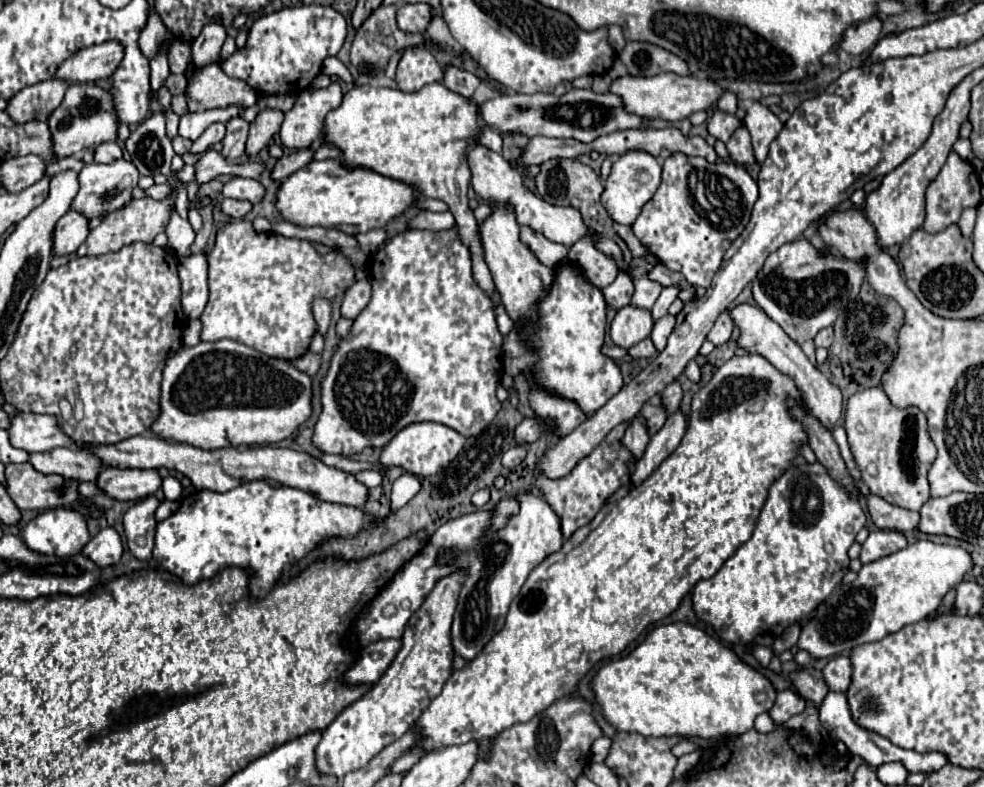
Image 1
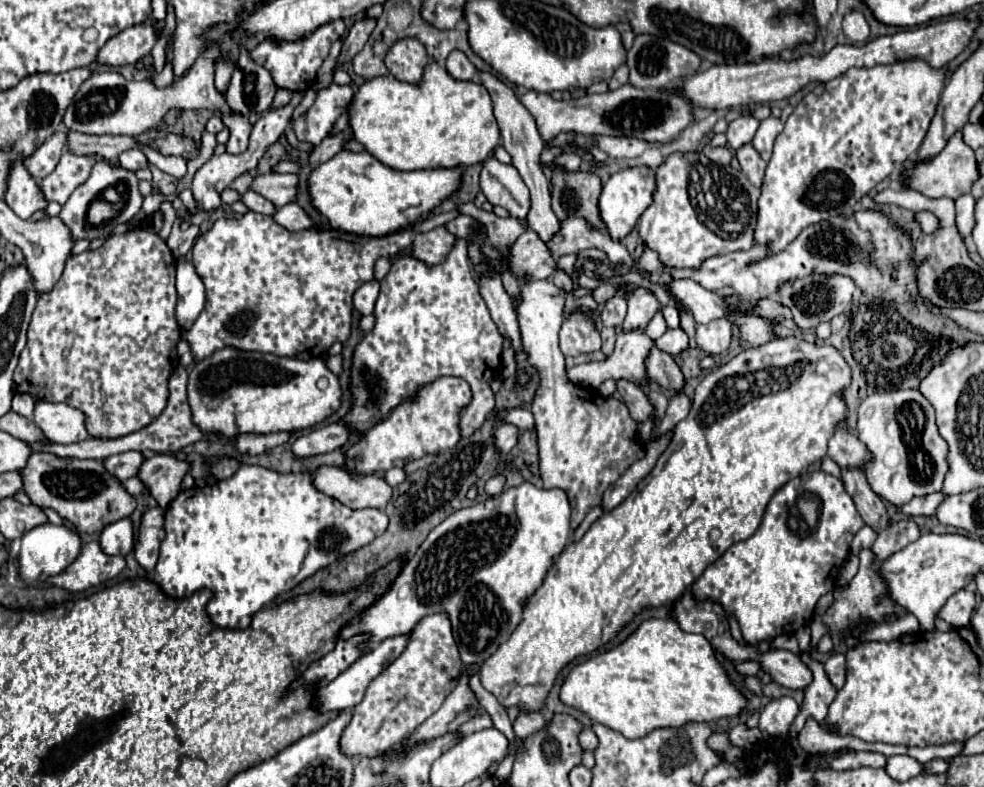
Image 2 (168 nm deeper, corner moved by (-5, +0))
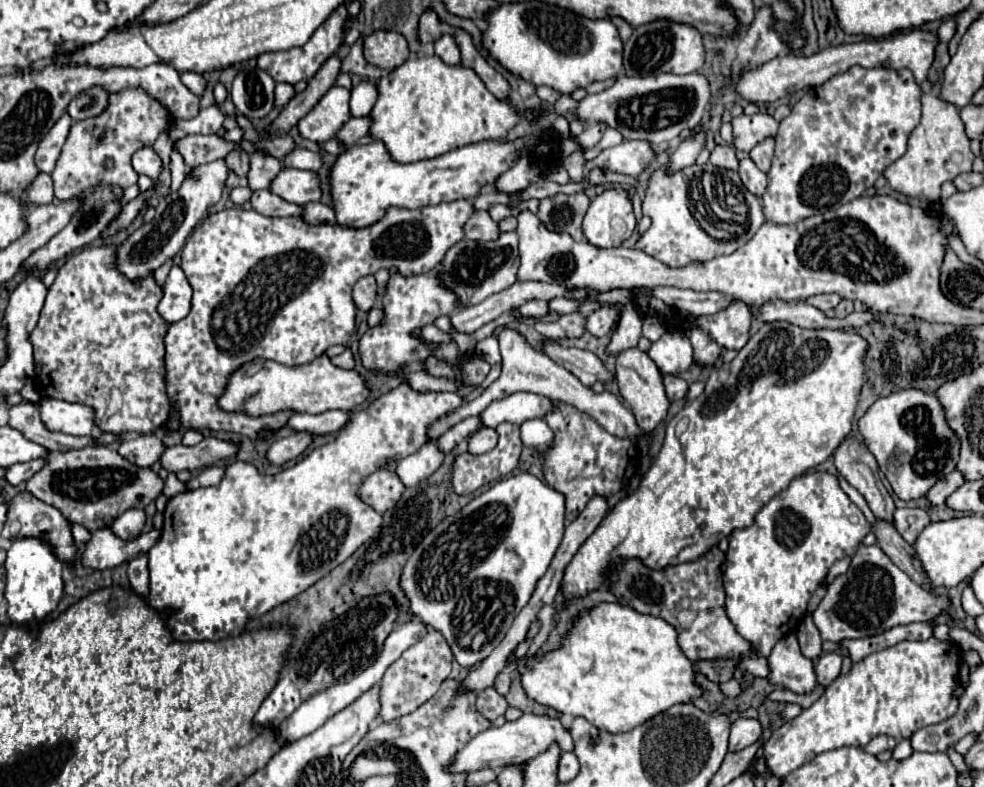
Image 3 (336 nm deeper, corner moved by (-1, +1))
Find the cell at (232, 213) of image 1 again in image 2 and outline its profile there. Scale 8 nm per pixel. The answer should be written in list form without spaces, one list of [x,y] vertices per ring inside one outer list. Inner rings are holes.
[[[251,189],[243,195],[243,203],[245,203],[251,211],[263,213],[263,215],[275,215],[275,211],[277,211],[277,207],[275,207],[271,201],[267,201],[265,197],[261,197],[259,193],[255,193],[255,191],[251,191]]]

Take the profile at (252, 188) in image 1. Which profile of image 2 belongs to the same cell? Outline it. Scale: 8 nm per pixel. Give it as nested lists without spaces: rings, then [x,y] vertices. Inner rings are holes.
[[[271,171],[267,175],[257,175],[251,189],[269,199],[275,207],[283,207],[297,199],[297,185],[299,185],[297,175],[281,175]]]

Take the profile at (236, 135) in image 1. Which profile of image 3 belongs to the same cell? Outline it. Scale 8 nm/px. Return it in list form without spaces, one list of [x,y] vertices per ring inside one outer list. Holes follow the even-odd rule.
[[[231,150],[227,156],[225,156],[225,162],[227,166],[239,174],[239,176],[245,176],[247,170],[249,170],[249,154],[245,150]]]

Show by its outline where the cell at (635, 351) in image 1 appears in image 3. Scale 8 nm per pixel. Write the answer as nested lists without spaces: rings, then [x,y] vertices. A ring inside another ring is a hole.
[[[663,374],[663,384],[669,400],[683,400],[687,394],[687,382],[681,376]]]

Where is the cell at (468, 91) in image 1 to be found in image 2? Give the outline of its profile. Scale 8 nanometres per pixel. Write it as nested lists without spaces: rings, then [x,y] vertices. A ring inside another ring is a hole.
[[[451,51],[451,55],[447,57],[447,71],[461,81],[469,81],[475,75],[475,65],[463,55],[463,51]]]

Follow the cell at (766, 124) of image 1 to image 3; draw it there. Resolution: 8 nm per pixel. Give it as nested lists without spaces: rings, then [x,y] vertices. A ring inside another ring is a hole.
[[[767,136],[763,142],[759,142],[751,152],[751,160],[763,170],[767,172],[769,166],[771,166],[771,156],[773,156],[773,146],[775,146],[775,138],[773,136]]]

